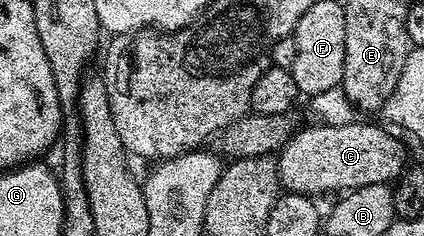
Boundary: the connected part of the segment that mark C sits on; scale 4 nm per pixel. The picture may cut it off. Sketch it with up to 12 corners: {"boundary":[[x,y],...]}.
{"boundary":[[323,123],[278,152],[279,186],[320,197],[398,180],[386,126]]}

